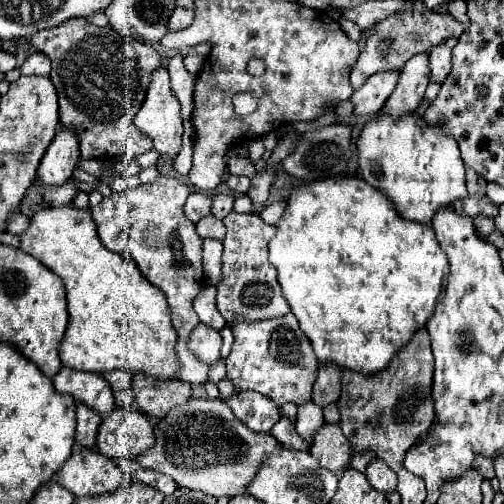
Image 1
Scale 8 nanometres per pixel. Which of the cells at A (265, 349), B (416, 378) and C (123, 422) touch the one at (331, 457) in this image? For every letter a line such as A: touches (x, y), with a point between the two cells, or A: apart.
A: apart
B: touches (345, 436)
C: apart

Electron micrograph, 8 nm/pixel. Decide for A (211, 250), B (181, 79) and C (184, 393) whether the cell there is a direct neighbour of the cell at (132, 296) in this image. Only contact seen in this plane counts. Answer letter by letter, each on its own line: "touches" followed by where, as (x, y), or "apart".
A: apart
B: apart
C: touches (153, 376)

